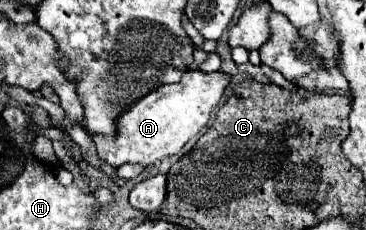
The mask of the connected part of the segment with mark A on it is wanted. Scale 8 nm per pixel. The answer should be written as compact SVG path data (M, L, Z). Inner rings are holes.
M186 70L180 82L160 86L150 94L142 96L140 100L132 102L116 118L116 138L94 136L94 144L100 160L116 168L126 162L140 162L144 166L150 166L162 160L164 156L178 154L182 146L208 124L210 112L222 100L228 82L230 76L222 72L204 74L198 70Z

